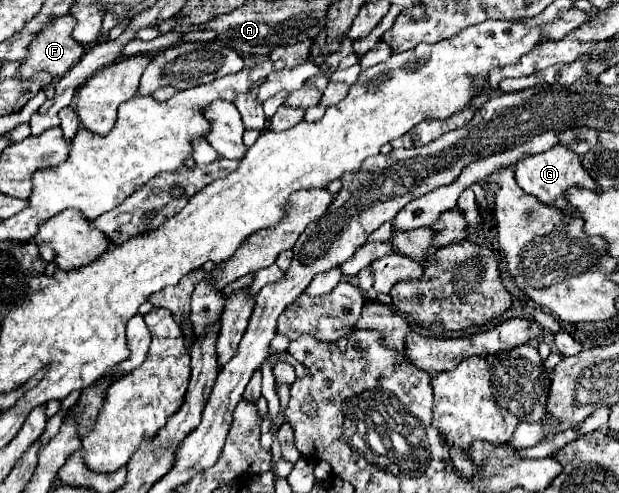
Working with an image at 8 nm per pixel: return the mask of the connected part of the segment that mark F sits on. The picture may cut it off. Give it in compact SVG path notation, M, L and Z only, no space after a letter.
M62 16L40 32L40 36L30 44L30 52L22 64L20 72L24 80L36 72L48 72L54 78L60 78L80 62L86 50L78 40L74 40L74 26L76 22L72 16Z

